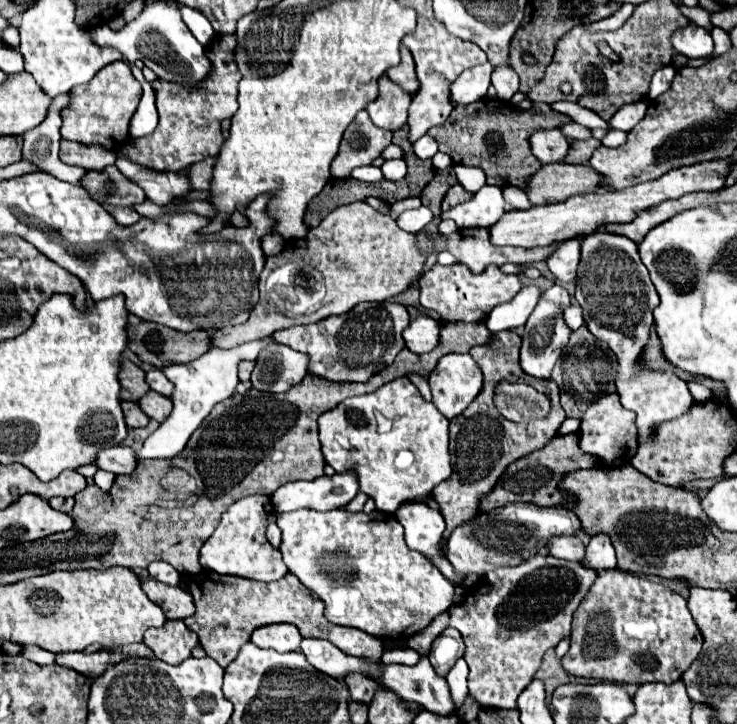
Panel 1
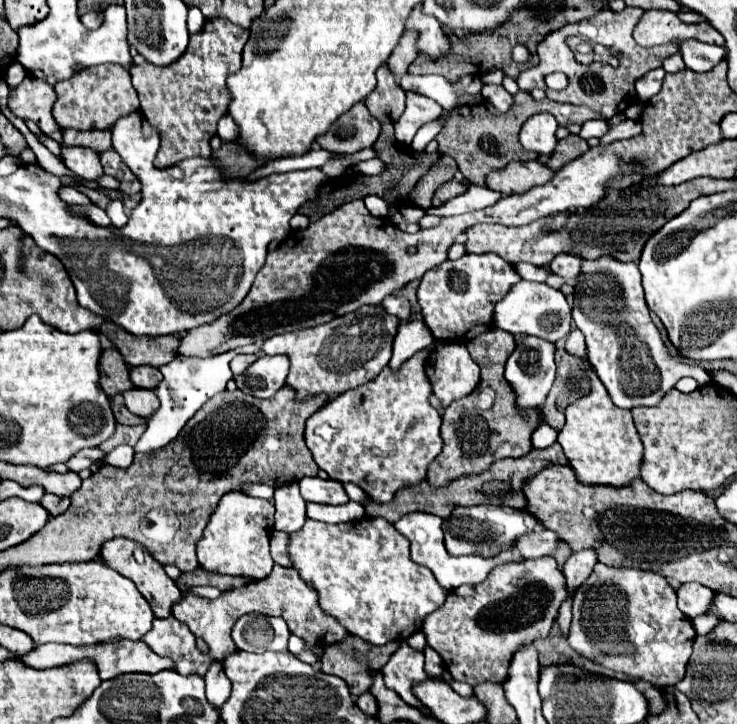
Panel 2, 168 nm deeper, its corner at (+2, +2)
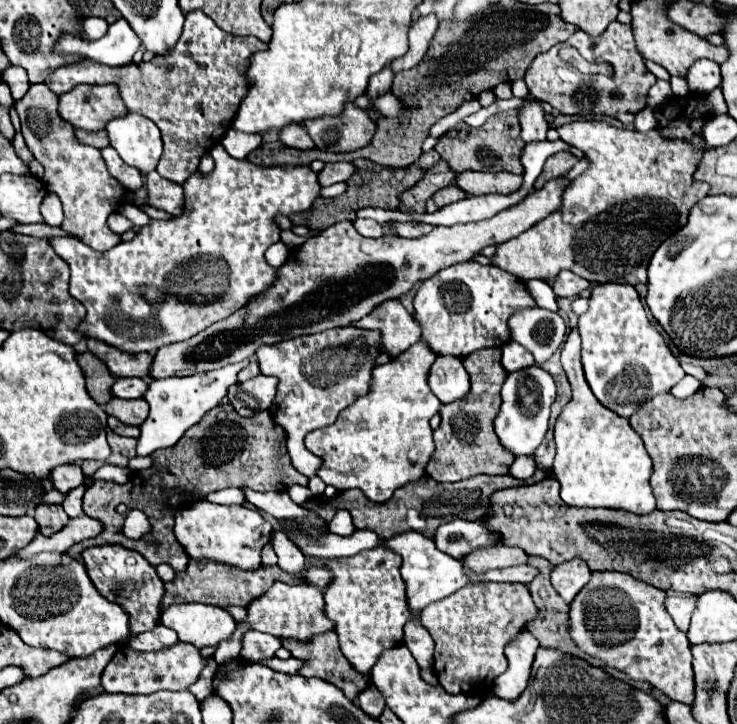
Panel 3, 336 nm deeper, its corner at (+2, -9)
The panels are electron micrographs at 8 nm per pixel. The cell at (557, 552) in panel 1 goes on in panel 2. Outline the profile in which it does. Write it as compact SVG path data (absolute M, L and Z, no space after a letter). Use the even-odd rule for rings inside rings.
M540 530L540 532L530 532L526 536L522 536L520 540L516 540L516 548L520 550L520 554L524 558L542 558L542 556L550 556L556 546L560 544L556 532L550 530Z

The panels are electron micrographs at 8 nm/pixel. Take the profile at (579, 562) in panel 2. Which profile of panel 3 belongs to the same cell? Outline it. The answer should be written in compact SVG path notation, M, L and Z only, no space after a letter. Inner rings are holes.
M580 559L556 565L552 569L552 587L560 593L564 601L570 603L578 595L578 591L590 581L590 573L592 571L588 569L588 565Z

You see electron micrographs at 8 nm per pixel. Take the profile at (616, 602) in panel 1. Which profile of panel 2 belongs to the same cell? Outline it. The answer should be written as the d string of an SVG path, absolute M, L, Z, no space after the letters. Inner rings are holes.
M596 564L586 584L574 594L568 644L608 670L648 680L660 688L678 684L692 654L694 638L692 620L680 612L676 590L654 572Z

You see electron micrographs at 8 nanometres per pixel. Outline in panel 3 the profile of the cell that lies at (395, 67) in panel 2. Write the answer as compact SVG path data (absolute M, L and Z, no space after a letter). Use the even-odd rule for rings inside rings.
M426 15L426 17L416 17L414 19L414 23L410 27L410 49L408 49L408 53L390 63L390 69L394 73L412 69L422 61L422 57L428 51L430 41L432 41L432 37L438 29L438 23L440 23L440 19L436 15Z

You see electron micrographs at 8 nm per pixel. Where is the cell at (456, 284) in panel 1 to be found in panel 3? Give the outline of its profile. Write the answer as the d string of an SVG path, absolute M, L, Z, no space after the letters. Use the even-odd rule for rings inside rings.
M464 261L450 265L426 279L414 297L414 319L422 325L422 339L438 355L466 357L486 347L502 347L510 341L508 319L514 311L536 307L526 283L496 265Z

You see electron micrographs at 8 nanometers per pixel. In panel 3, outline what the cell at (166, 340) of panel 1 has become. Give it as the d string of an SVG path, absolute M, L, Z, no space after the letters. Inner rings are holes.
M86 339L86 345L98 359L106 363L108 371L114 377L146 377L150 371L150 361L152 361L150 353L128 355L96 339Z

